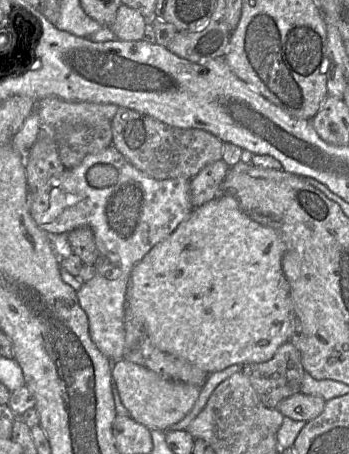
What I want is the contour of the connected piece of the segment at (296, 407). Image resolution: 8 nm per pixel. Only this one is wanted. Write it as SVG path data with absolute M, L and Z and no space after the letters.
M299 392L282 400L276 408L283 416L295 421L310 421L323 412L325 404L320 396Z

